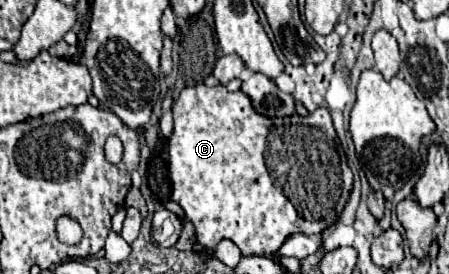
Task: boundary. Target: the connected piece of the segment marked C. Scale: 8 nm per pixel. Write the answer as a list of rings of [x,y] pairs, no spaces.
[[[194,85],[194,87],[184,87],[182,91],[180,91],[180,97],[178,97],[178,101],[174,103],[174,107],[172,107],[172,115],[174,115],[174,135],[170,137],[170,141],[168,141],[168,155],[170,155],[170,181],[172,181],[172,199],[176,201],[176,203],[180,203],[182,205],[182,209],[184,209],[184,213],[186,213],[186,217],[194,223],[194,227],[196,227],[196,241],[198,243],[202,243],[204,245],[204,251],[210,255],[212,251],[214,251],[214,247],[216,247],[216,243],[218,241],[222,241],[222,239],[232,239],[238,247],[240,247],[240,251],[242,251],[242,255],[266,255],[266,257],[274,257],[276,255],[276,251],[280,249],[280,245],[286,241],[286,237],[288,235],[292,235],[292,233],[304,233],[304,235],[318,235],[318,233],[322,233],[328,225],[332,225],[334,221],[336,221],[336,217],[340,215],[340,205],[338,205],[338,201],[334,201],[334,209],[332,211],[324,211],[322,209],[322,213],[318,213],[318,217],[316,219],[302,219],[302,215],[296,211],[296,207],[294,207],[294,203],[288,199],[288,195],[284,193],[284,191],[280,191],[280,189],[276,189],[276,185],[272,183],[272,179],[270,179],[270,173],[268,173],[268,169],[266,169],[266,163],[264,163],[264,149],[266,149],[266,137],[268,137],[268,131],[270,131],[270,127],[272,127],[272,121],[274,123],[278,123],[278,119],[282,121],[282,119],[288,119],[288,117],[284,118],[276,118],[276,119],[268,119],[268,117],[262,117],[262,115],[258,115],[254,109],[252,109],[252,103],[250,103],[250,99],[242,93],[242,91],[236,91],[236,93],[230,93],[224,85],[216,85],[216,87],[206,87],[206,85]]]

